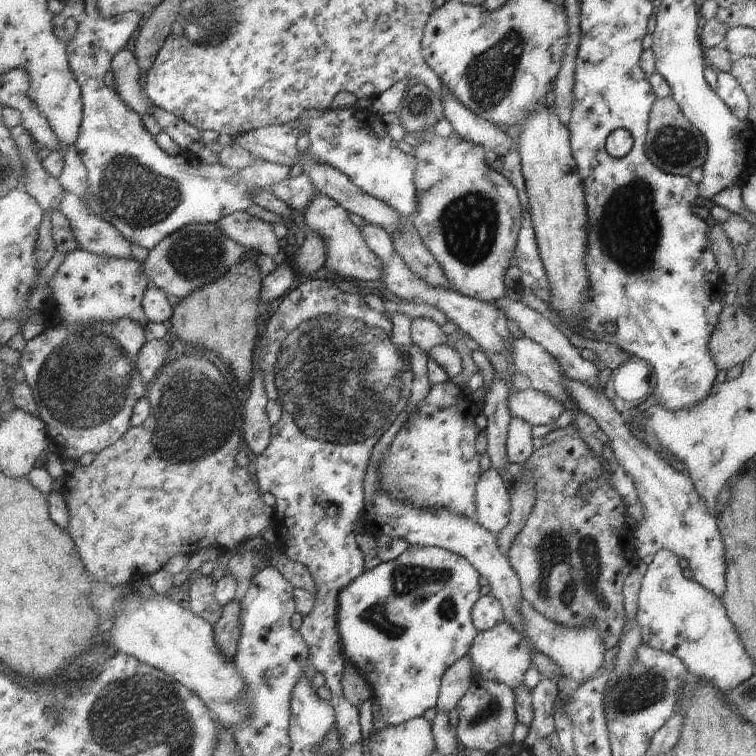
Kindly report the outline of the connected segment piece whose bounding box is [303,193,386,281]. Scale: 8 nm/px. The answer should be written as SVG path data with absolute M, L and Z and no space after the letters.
M317 193L303 215L307 226L323 238L327 245L327 270L333 270L342 278L383 280L386 276L384 262L372 251L362 229L351 220L350 212L339 201L333 200L329 195Z

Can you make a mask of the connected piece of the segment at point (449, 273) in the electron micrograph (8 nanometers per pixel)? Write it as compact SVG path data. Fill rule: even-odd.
M433 129L417 134L420 143L414 148L419 159L415 173L418 185L418 211L409 216L410 221L419 231L425 246L433 253L437 262L443 267L446 277L468 297L482 301L498 301L505 297L505 274L515 258L518 248L518 236L522 227L522 202L518 188L501 172L496 172L485 162L482 145L468 141L453 130L448 137L441 137Z

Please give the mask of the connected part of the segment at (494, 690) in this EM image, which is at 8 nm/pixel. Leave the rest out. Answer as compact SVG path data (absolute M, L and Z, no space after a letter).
M487 679L474 680L470 692L461 699L457 708L460 716L457 736L460 742L471 750L483 749L487 755L504 744L513 743L513 732L519 721L516 706L515 691L508 684Z

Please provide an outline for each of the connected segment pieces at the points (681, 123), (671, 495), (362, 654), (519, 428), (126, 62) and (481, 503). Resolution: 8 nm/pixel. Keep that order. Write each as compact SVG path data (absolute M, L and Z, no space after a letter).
M671 96L656 98L648 112L648 123L644 138L645 156L659 170L670 175L683 176L703 164L706 144L703 135L683 116Z
M567 376L566 381L566 391L570 399L580 411L593 418L601 432L607 436L617 464L629 474L636 488L638 501L644 512L644 519L632 534L633 552L636 557L641 560L647 554L655 554L659 549L670 550L679 558L685 558L692 579L720 600L726 588L724 546L716 525L716 515L707 512L691 484L690 477L684 471L675 470L631 435L623 415L615 410L601 389L591 388Z
M411 545L396 559L381 562L376 567L365 571L355 579L339 595L338 606L338 633L343 646L346 660L358 666L366 681L373 687L374 702L380 706L381 716L389 725L406 723L415 717L422 717L429 708L437 708L442 680L447 669L452 667L460 658L470 654L476 636L480 633L474 623L473 610L481 596L482 574L471 564L467 557L451 552L443 547L430 547L427 545Z
M513 417L510 424L508 441L506 444L509 463L525 464L532 457L533 434L532 424L519 417Z
M123 49L112 60L113 88L129 108L141 116L145 114L153 116L154 104L141 84L142 71L134 53Z
M493 468L487 469L481 475L477 492L477 521L498 535L509 524L512 494L503 477Z

